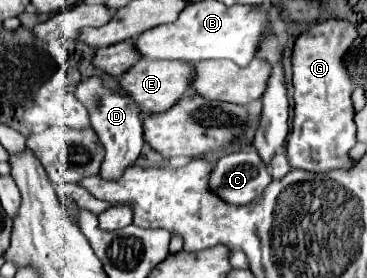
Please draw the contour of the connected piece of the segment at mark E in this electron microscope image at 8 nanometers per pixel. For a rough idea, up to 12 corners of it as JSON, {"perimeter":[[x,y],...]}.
{"perimeter":[[140,59],[118,83],[146,113],[188,91],[192,65]]}

